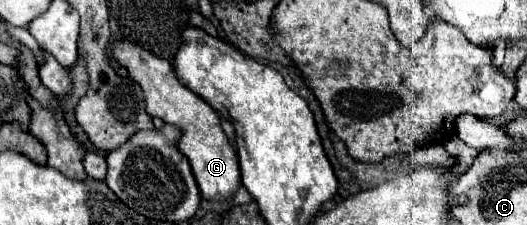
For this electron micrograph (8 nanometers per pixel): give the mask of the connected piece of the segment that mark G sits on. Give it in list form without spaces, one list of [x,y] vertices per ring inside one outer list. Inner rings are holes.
[[[131,42],[117,44],[113,54],[119,60],[119,64],[129,70],[129,76],[141,84],[147,114],[159,116],[163,122],[177,124],[183,130],[183,136],[179,140],[179,150],[189,158],[203,198],[211,200],[211,202],[229,200],[241,186],[241,172],[239,172],[235,148],[231,146],[229,138],[225,136],[225,132],[219,124],[217,112],[207,102],[203,102],[201,96],[191,92],[177,78],[173,64],[169,64],[167,60],[153,56],[151,52],[141,50],[139,46],[135,46]]]

